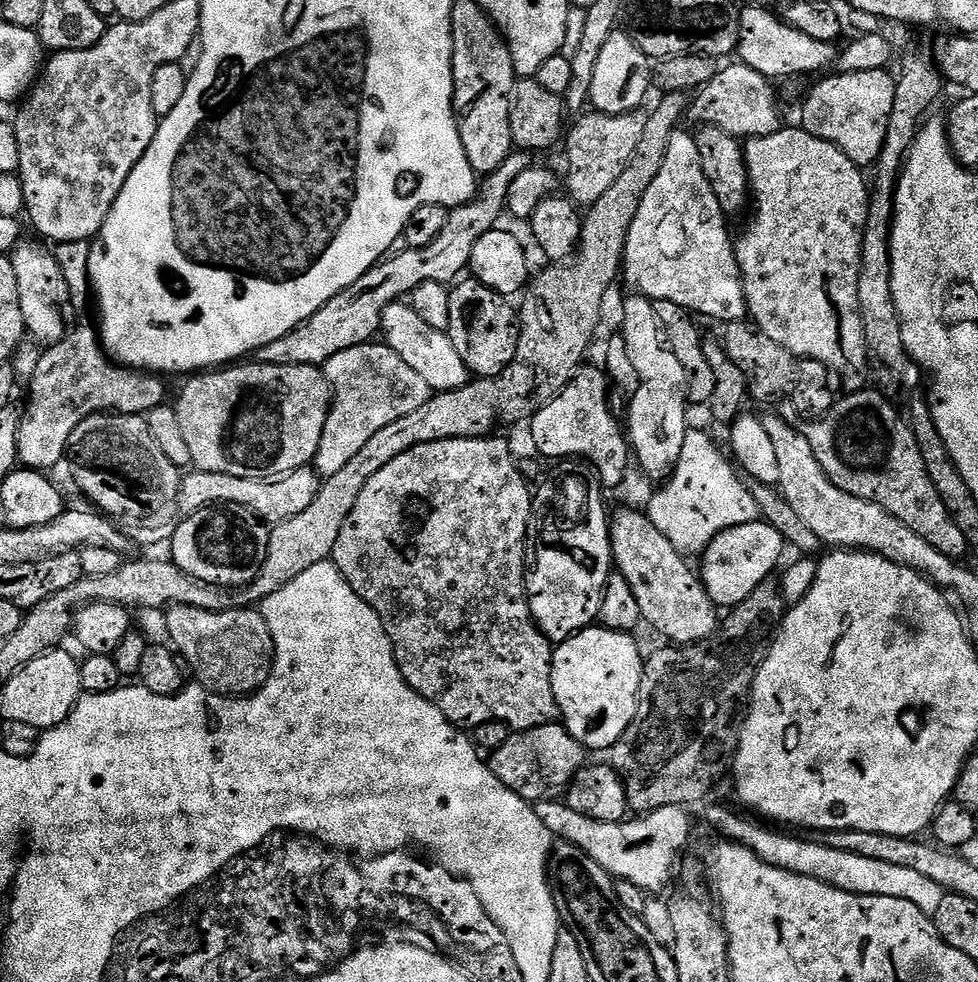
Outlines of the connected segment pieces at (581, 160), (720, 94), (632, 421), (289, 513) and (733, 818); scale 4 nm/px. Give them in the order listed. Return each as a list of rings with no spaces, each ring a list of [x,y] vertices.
[[[588,110],[579,117],[581,120],[578,121],[573,128],[571,125],[571,127],[567,129],[566,144],[568,140],[569,192],[567,192],[567,195],[571,197],[577,205],[590,206],[594,202],[598,202],[598,198],[602,198],[602,194],[606,194],[606,190],[610,190],[610,186],[614,186],[614,181],[621,176],[622,170],[626,170],[626,162],[630,162],[630,158],[634,158],[634,150],[638,150],[638,141],[642,138],[645,117],[640,115],[641,113],[639,111],[611,116],[605,112]]]
[[[733,62],[725,63],[718,74],[702,85],[695,93],[696,101],[691,101],[690,116],[696,122],[722,126],[726,134],[737,138],[762,138],[782,127],[780,121],[780,104],[776,101],[773,81],[766,79],[758,70],[750,70],[750,66]]]
[[[628,294],[624,300],[624,329],[622,335],[630,354],[631,365],[638,374],[638,391],[628,408],[626,435],[631,455],[653,482],[668,479],[682,454],[682,442],[690,431],[686,422],[686,410],[690,403],[686,374],[674,358],[674,350],[668,345],[668,337],[656,313],[656,306],[647,296]]]
[[[312,466],[299,468],[285,476],[277,476],[274,480],[238,478],[234,474],[214,474],[194,470],[181,479],[176,508],[185,516],[214,504],[237,504],[246,506],[261,522],[275,526],[285,524],[287,520],[294,518],[294,514],[302,514],[302,510],[308,509],[310,502],[314,502],[321,483],[320,473]]]
[[[716,808],[708,816],[709,824],[724,835],[721,837],[725,841],[753,848],[758,858],[762,858],[770,866],[778,866],[784,872],[818,878],[818,882],[826,882],[850,894],[902,898],[906,902],[914,902],[914,906],[918,906],[922,914],[931,917],[935,917],[938,906],[946,895],[944,888],[938,886],[938,882],[930,882],[930,878],[918,874],[918,870],[906,870],[906,866],[890,866],[890,862],[874,862],[874,858],[858,858],[858,854],[846,854],[846,850],[834,850],[825,844],[817,844],[812,838],[799,840],[796,836],[779,836],[778,833],[771,832],[771,830],[776,831],[771,827],[755,819],[752,820],[747,820],[736,812],[727,812],[724,808]]]

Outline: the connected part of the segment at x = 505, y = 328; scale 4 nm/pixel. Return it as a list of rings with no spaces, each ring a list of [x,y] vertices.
[[[475,278],[461,279],[450,291],[450,326],[447,333],[454,342],[454,350],[462,354],[462,362],[473,377],[500,376],[514,362],[520,321],[517,309],[508,304],[511,304],[509,297],[487,288]]]

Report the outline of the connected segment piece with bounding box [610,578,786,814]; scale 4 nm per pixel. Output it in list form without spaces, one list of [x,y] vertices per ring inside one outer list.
[[[772,578],[766,579],[756,587],[754,594],[750,594],[750,598],[737,604],[719,621],[719,627],[707,640],[698,644],[664,646],[668,648],[660,648],[645,659],[636,717],[630,722],[626,734],[622,734],[610,749],[610,763],[614,771],[620,773],[628,806],[633,813],[647,814],[671,804],[696,804],[711,794],[712,787],[727,772],[729,775],[736,759],[736,747],[740,745],[738,721],[742,709],[749,699],[756,671],[776,639],[776,629],[785,611],[779,583]]]

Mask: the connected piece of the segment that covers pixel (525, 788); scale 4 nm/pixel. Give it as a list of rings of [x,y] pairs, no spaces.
[[[557,722],[531,728],[525,732],[513,731],[510,738],[498,750],[490,754],[492,773],[514,794],[535,806],[543,800],[559,800],[567,793],[572,779],[586,767],[586,750],[564,727]]]

